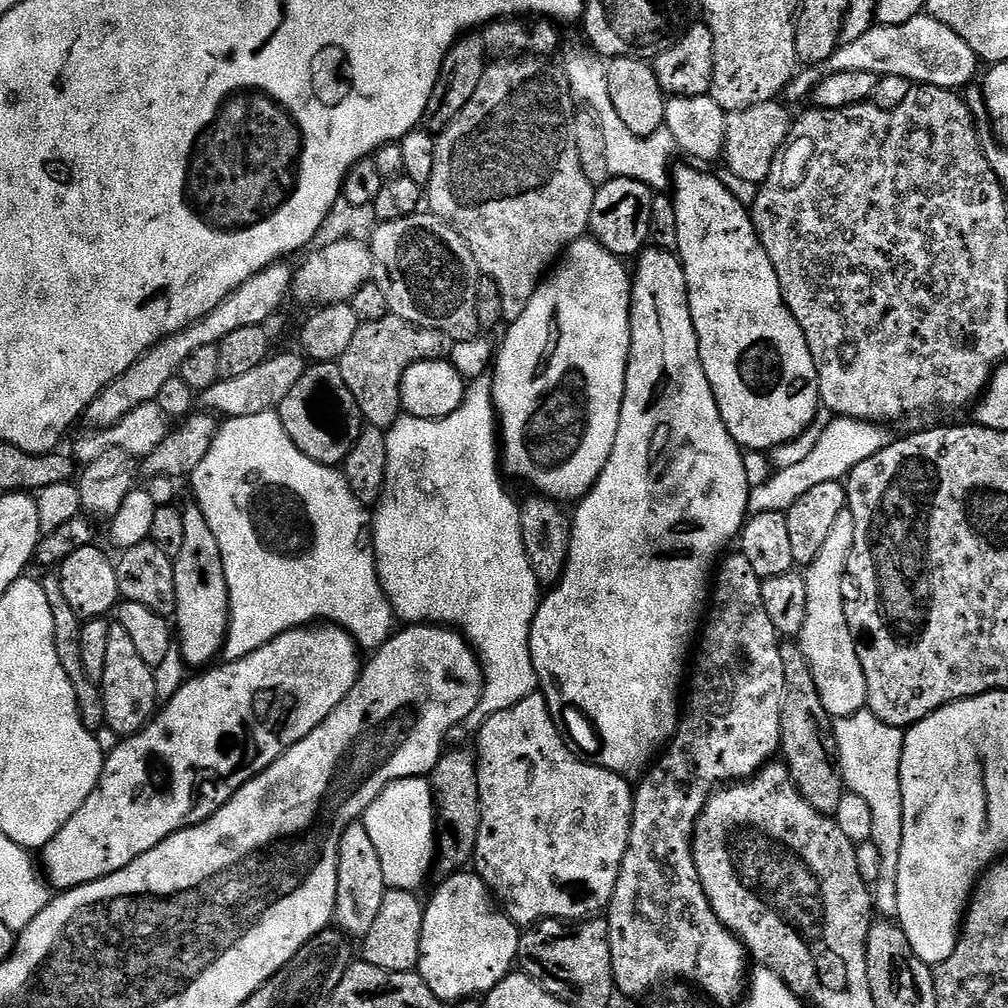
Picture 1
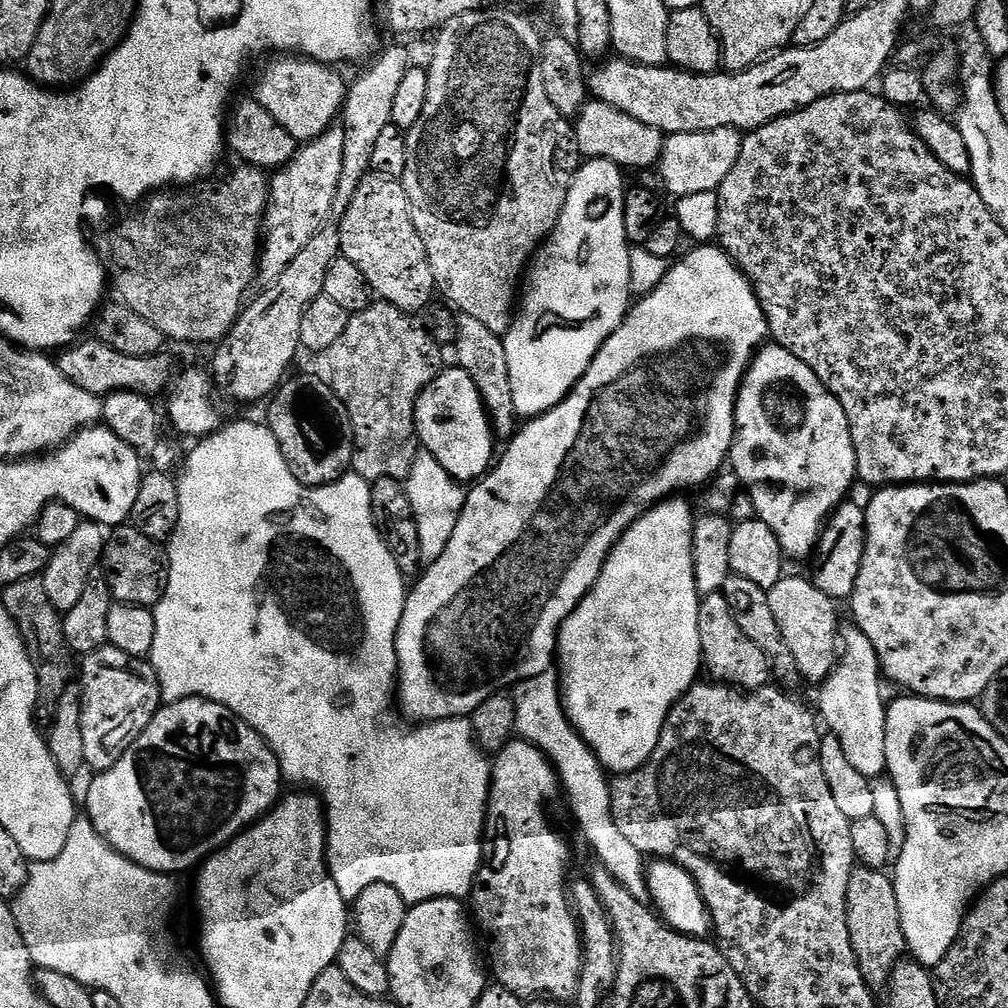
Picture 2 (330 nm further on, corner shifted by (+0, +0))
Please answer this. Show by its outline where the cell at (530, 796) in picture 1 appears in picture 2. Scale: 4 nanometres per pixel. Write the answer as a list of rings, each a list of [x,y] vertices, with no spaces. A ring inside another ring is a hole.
[[[513,738],[501,752],[495,753],[492,795],[488,799],[486,851],[480,873],[476,876],[476,884],[470,893],[470,908],[479,931],[483,935],[485,932],[492,943],[490,972],[495,983],[521,998],[540,996],[545,992],[548,996],[571,1001],[580,988],[585,945],[582,943],[582,929],[577,913],[570,899],[568,844],[552,829],[548,812],[544,809],[548,799],[556,791],[561,791],[561,788],[562,780],[556,765],[547,753],[531,741]]]

